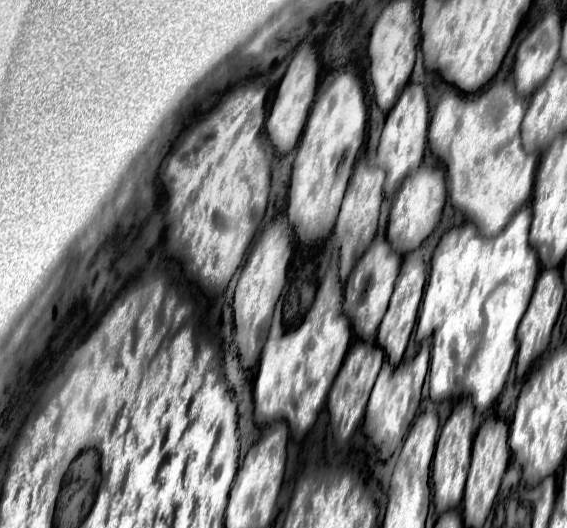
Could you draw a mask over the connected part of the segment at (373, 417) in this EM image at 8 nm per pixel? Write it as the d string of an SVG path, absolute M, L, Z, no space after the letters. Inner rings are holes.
M424 339L418 347L412 359L402 359L396 367L388 359L384 359L382 369L378 373L378 379L374 383L374 389L370 393L370 401L366 407L366 421L364 431L372 439L372 443L380 449L380 459L386 459L398 443L406 437L410 423L414 419L414 413L420 403L420 391L424 377L428 373L428 359L430 359L430 339Z

